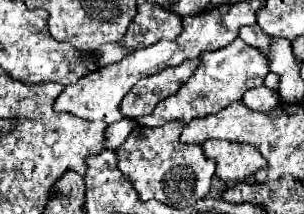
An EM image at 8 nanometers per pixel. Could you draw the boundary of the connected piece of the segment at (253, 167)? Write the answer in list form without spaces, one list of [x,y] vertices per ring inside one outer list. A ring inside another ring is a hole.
[[[209,140],[203,144],[203,152],[217,164],[217,178],[223,182],[243,182],[267,166],[259,150],[249,144]]]

